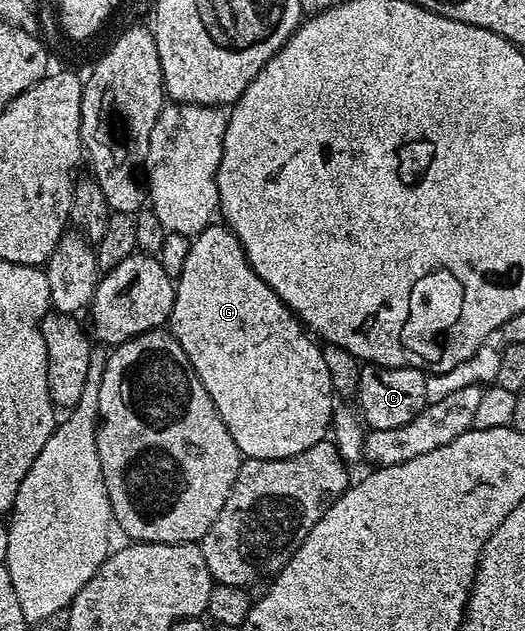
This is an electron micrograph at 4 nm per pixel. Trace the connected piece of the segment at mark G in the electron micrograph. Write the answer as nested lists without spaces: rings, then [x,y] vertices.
[[[210,225],[205,231],[199,232],[191,239],[182,273],[175,280],[177,296],[173,302],[173,312],[169,315],[167,327],[179,341],[179,345],[183,345],[183,353],[187,353],[199,381],[203,381],[203,389],[207,389],[211,401],[215,401],[215,409],[219,409],[219,417],[223,417],[242,456],[245,459],[286,459],[311,449],[311,445],[322,442],[330,434],[335,406],[333,378],[331,373],[327,373],[327,361],[323,361],[323,350],[318,340],[306,330],[301,320],[293,314],[292,309],[277,296],[275,289],[271,289],[271,285],[267,285],[267,281],[259,277],[259,273],[250,265],[245,256],[245,250],[242,249],[235,233],[230,231],[228,226],[217,226]]]

